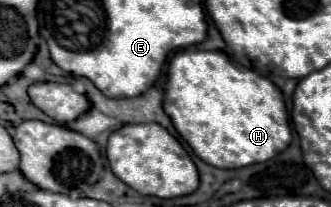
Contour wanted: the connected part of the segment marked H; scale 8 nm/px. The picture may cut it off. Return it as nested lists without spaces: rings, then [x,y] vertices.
[[[176,52],[168,66],[164,110],[198,158],[216,168],[244,168],[266,162],[292,142],[282,92],[264,76],[234,62],[224,52]]]

